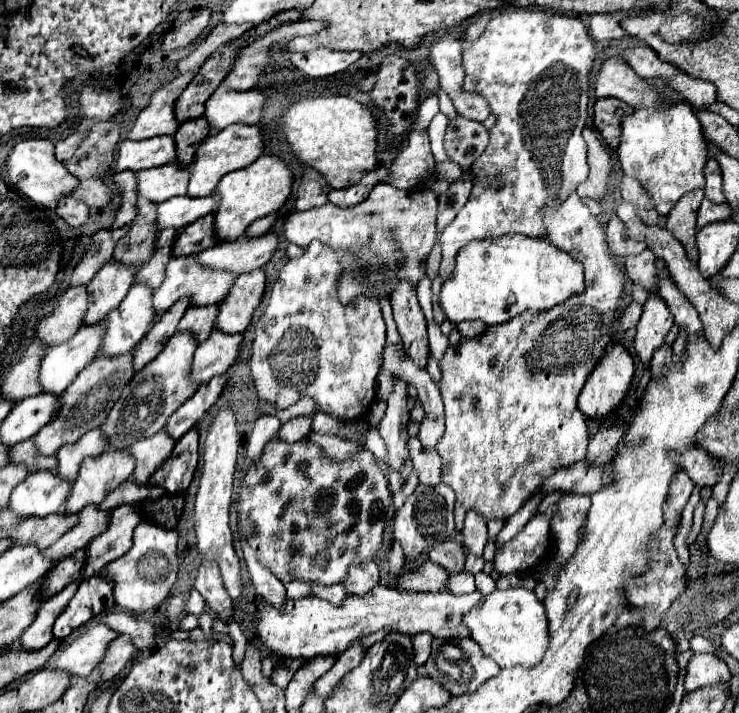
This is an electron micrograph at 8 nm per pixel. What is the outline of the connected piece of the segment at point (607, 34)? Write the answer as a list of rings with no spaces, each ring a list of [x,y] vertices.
[[[597,13],[591,17],[589,23],[589,33],[595,41],[605,41],[605,39],[621,39],[625,37],[625,31],[621,29],[623,15],[607,15],[607,13]]]

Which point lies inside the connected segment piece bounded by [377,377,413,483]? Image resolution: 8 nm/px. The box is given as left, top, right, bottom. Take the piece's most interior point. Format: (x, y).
(393, 428)

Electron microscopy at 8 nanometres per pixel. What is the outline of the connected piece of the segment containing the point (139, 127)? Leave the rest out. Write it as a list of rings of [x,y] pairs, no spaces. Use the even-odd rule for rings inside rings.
[[[193,73],[179,75],[167,85],[159,87],[149,105],[139,113],[133,129],[129,131],[129,139],[149,139],[153,135],[175,135],[179,129],[179,121],[175,117],[175,101],[183,93],[183,89],[191,83]]]

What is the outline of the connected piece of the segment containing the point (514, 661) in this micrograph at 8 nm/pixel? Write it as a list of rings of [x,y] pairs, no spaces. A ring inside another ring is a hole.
[[[507,589],[493,591],[485,597],[481,607],[475,607],[463,617],[463,623],[471,629],[473,641],[483,649],[483,653],[499,663],[499,667],[535,667],[549,645],[547,615],[543,603],[527,589]]]

